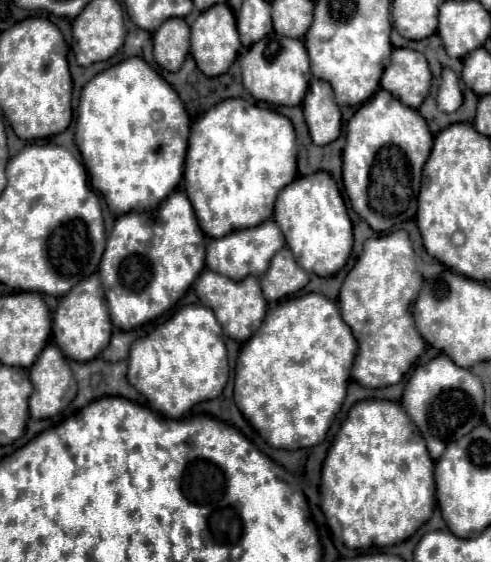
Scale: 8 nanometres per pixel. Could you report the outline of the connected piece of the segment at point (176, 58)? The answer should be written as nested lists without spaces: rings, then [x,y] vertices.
[[[173,17],[153,33],[153,55],[159,67],[179,71],[189,53],[189,25]]]

